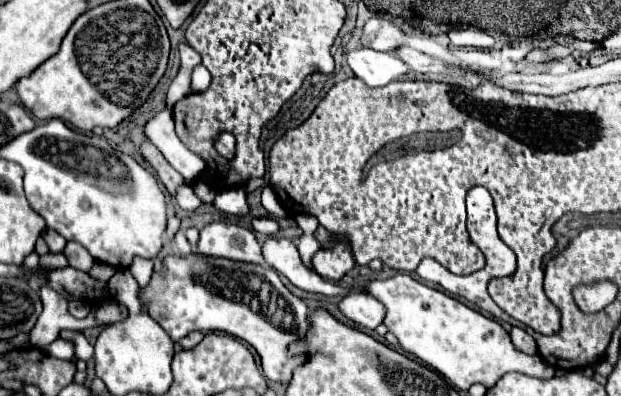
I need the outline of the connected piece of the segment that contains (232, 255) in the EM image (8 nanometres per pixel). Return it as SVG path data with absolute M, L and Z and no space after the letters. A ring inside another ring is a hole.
M212 222L204 226L200 230L196 252L200 256L220 256L236 262L264 264L262 250L254 232L228 222Z

